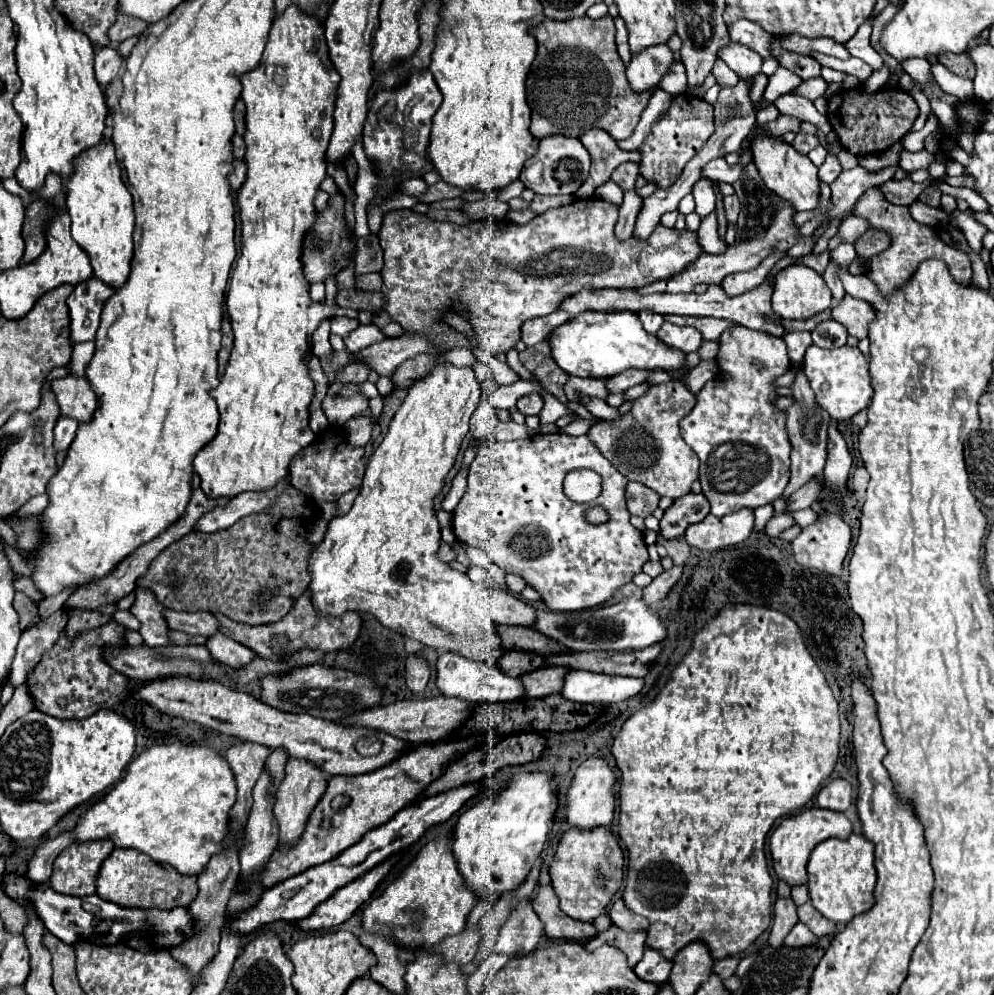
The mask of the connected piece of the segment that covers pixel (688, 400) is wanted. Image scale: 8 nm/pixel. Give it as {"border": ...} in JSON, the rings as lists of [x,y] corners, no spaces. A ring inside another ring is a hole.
{"border":[[[668,381],[660,383],[656,387],[650,387],[642,397],[632,401],[632,409],[624,413],[618,421],[598,421],[590,427],[588,439],[592,445],[598,447],[598,451],[622,473],[628,477],[628,481],[638,481],[650,489],[654,489],[658,495],[666,495],[670,499],[678,499],[686,493],[690,493],[692,483],[698,479],[698,457],[696,453],[682,441],[678,423],[694,409],[694,393],[686,389],[682,381]]]}

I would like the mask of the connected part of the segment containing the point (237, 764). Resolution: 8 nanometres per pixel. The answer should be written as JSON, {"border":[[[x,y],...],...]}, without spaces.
{"border":[[[250,741],[232,745],[226,751],[226,759],[230,763],[230,769],[234,771],[236,783],[238,783],[238,801],[232,809],[232,829],[240,831],[244,829],[248,821],[248,813],[252,807],[252,787],[258,781],[262,767],[266,763],[266,757],[272,753],[272,749],[266,749],[266,745],[254,745]]]}

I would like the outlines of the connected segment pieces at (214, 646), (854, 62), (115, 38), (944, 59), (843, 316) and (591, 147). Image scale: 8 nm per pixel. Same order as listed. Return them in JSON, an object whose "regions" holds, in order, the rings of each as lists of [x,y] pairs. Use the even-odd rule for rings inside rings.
{"regions":[[[[222,633],[212,635],[206,641],[206,649],[210,651],[210,657],[214,657],[214,661],[226,663],[228,667],[244,667],[254,657],[254,653],[248,647],[230,641],[230,637],[224,637]]],[[[812,51],[810,57],[814,57],[820,65],[824,67],[832,67],[836,71],[842,71],[842,73],[848,73],[848,75],[854,75],[860,83],[864,83],[870,75],[872,75],[872,67],[866,65],[862,59],[856,59],[856,57],[850,57],[846,61],[840,61],[840,59],[834,59],[834,57],[828,57],[824,53],[818,53],[818,51]]],[[[118,11],[118,19],[116,19],[116,23],[110,27],[110,31],[108,31],[110,45],[118,45],[118,43],[126,41],[128,37],[140,35],[140,33],[144,33],[146,27],[148,27],[148,25],[146,25],[144,21],[134,19],[134,17],[128,17],[128,15],[124,15],[124,13]]],[[[964,51],[964,53],[938,53],[936,55],[938,61],[948,67],[952,73],[960,75],[960,77],[966,77],[966,79],[972,79],[976,69],[974,69],[974,61],[970,61],[970,53]]],[[[844,295],[844,299],[832,309],[830,319],[842,323],[848,335],[854,335],[856,339],[864,339],[868,331],[868,323],[874,319],[874,309],[866,301]]],[[[590,129],[584,135],[580,135],[582,145],[588,149],[590,157],[592,157],[592,169],[590,169],[590,177],[582,183],[582,187],[574,193],[578,199],[586,199],[594,195],[594,189],[606,181],[610,181],[612,171],[626,161],[640,161],[640,153],[632,151],[626,153],[622,149],[618,149],[616,141],[602,129]]]]}

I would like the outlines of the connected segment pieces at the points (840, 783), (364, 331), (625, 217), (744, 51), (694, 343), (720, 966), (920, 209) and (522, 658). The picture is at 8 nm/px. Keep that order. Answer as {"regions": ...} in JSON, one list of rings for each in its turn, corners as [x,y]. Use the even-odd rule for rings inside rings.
{"regions":[[[[844,779],[830,781],[826,787],[822,787],[822,791],[816,797],[818,807],[840,813],[844,813],[850,807],[850,803],[852,803],[852,787]]],[[[358,325],[348,337],[344,337],[344,345],[348,351],[362,351],[372,343],[384,341],[386,337],[380,333],[376,325]]],[[[626,191],[624,193],[624,201],[620,205],[620,213],[618,213],[618,223],[614,229],[614,235],[618,239],[630,239],[632,237],[632,229],[634,229],[634,221],[636,215],[642,207],[642,199],[636,195],[636,191]]],[[[730,43],[726,47],[722,47],[718,51],[718,57],[740,77],[740,79],[748,79],[760,73],[762,67],[762,57],[758,57],[758,53],[754,53],[750,47],[746,45],[738,45],[738,43]]],[[[664,323],[656,335],[658,335],[666,345],[670,345],[670,347],[674,347],[674,349],[680,349],[682,353],[698,351],[698,347],[700,347],[700,343],[702,343],[702,335],[700,335],[698,329],[678,327],[678,325],[672,325],[672,323]]],[[[726,957],[726,959],[714,961],[714,965],[712,965],[712,973],[716,973],[720,979],[728,979],[730,975],[734,975],[738,961],[740,961],[740,957]]],[[[914,201],[910,205],[910,215],[918,221],[918,223],[924,223],[924,225],[930,225],[930,227],[936,227],[936,225],[944,225],[948,223],[948,213],[942,211],[942,209],[934,209],[926,203],[920,203],[920,201]]],[[[506,651],[500,657],[498,667],[510,677],[522,677],[530,671],[544,667],[544,663],[546,663],[546,659],[542,655],[536,655],[530,651]]]]}

